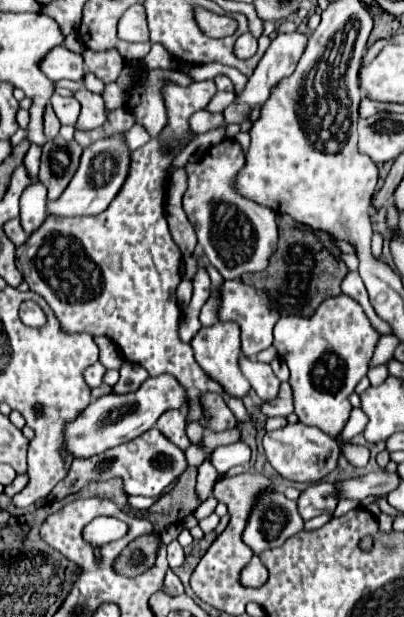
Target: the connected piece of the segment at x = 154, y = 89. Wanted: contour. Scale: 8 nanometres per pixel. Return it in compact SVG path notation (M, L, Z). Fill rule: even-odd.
M152 70L148 74L148 84L142 86L140 80L138 84L130 90L130 100L128 108L136 116L136 122L142 124L150 136L158 136L164 128L166 112L164 112L164 100L162 100L162 86L166 82L178 84L178 86L188 86L192 80L176 70Z

